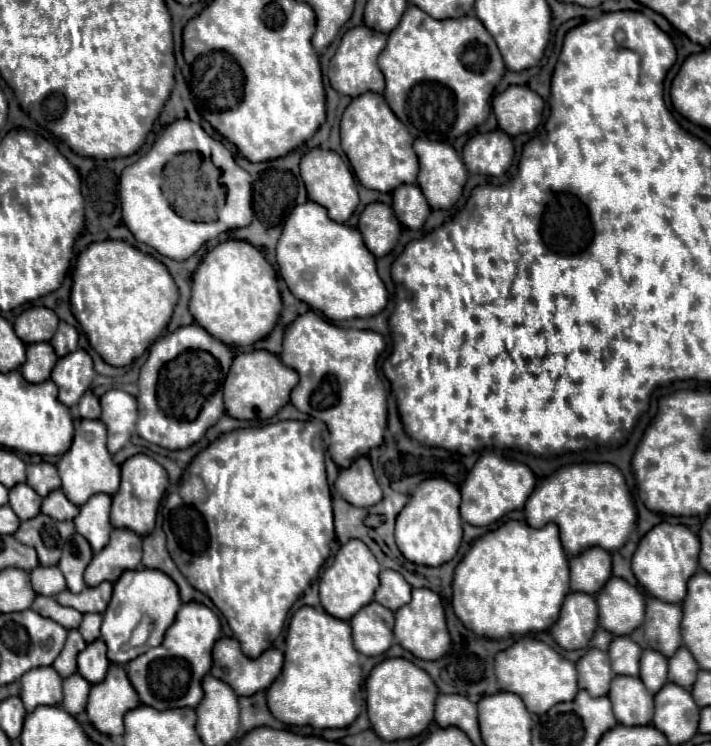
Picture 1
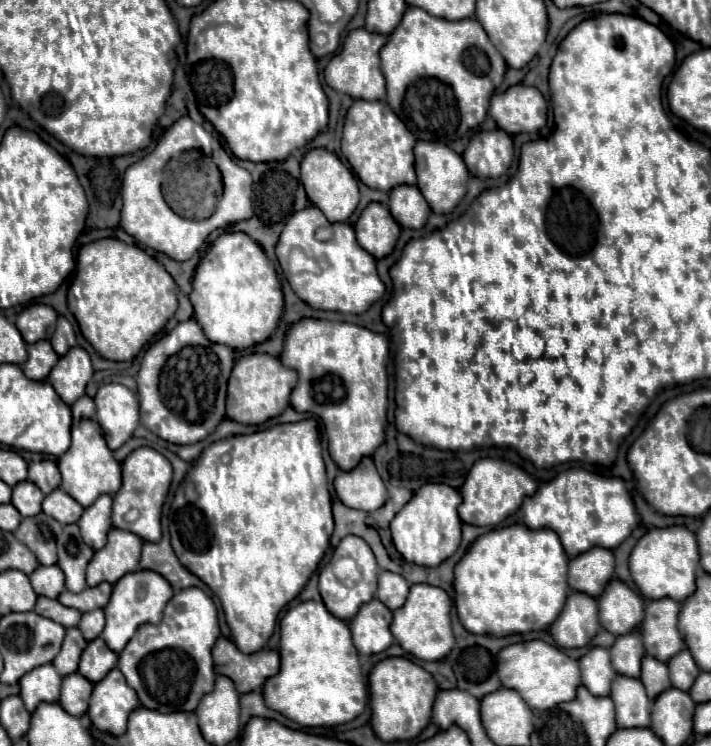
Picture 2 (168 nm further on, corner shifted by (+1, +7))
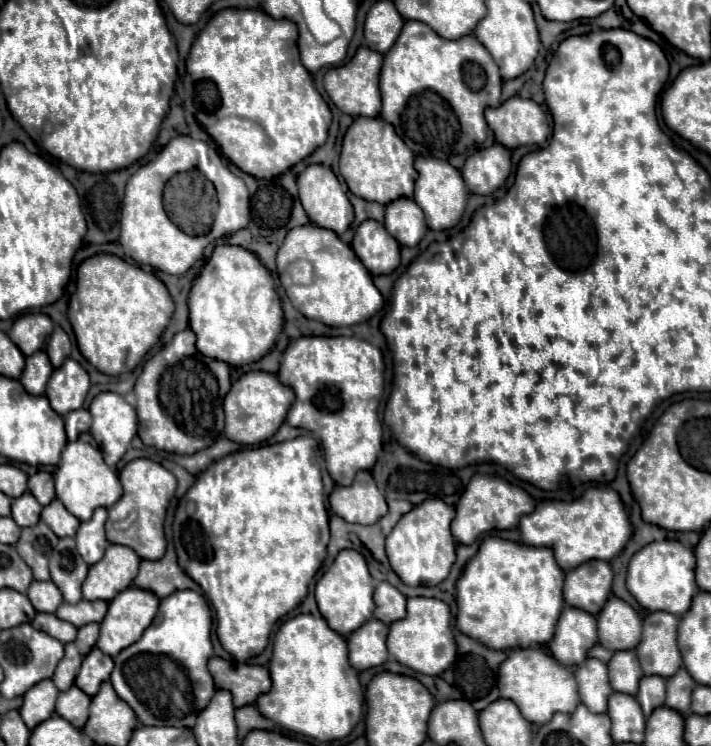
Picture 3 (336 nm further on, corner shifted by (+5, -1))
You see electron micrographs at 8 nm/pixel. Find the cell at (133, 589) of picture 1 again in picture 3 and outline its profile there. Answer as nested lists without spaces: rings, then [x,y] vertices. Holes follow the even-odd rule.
[[[127,588],[125,592],[119,592],[111,602],[109,602],[109,610],[105,614],[105,620],[101,622],[101,636],[97,640],[97,648],[101,648],[101,652],[105,652],[107,656],[117,656],[123,648],[127,648],[129,644],[137,642],[141,638],[141,632],[153,622],[153,616],[157,614],[157,596],[153,596],[153,592],[145,592],[141,588]]]

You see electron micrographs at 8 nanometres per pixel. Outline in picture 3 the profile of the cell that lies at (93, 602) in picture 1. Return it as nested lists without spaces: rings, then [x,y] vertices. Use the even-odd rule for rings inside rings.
[[[81,600],[77,604],[63,602],[61,608],[57,608],[57,618],[81,628],[91,622],[101,622],[105,612],[107,612],[107,602],[103,602],[103,600],[95,600],[95,602]]]

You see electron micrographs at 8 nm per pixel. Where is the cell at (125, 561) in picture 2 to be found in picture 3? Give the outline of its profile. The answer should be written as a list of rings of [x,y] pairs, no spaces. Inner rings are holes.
[[[111,544],[97,564],[89,568],[83,584],[85,600],[113,600],[121,590],[133,584],[141,558],[127,546]]]

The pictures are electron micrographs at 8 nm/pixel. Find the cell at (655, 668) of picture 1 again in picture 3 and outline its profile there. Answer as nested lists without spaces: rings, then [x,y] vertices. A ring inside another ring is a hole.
[[[643,676],[637,692],[637,702],[641,704],[645,718],[649,718],[649,714],[665,702],[665,680],[661,676]]]

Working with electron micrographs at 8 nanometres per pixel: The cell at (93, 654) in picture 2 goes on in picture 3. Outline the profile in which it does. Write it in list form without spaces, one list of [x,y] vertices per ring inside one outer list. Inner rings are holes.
[[[93,648],[85,658],[83,658],[83,666],[75,678],[75,684],[87,694],[87,696],[95,696],[97,688],[109,680],[109,674],[113,670],[113,660],[111,656],[103,654],[99,648]]]

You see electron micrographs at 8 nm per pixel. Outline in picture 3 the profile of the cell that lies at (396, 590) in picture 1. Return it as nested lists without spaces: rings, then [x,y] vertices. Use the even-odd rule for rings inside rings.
[[[379,582],[375,588],[375,618],[383,624],[393,624],[405,618],[405,602],[407,598],[389,582]]]

